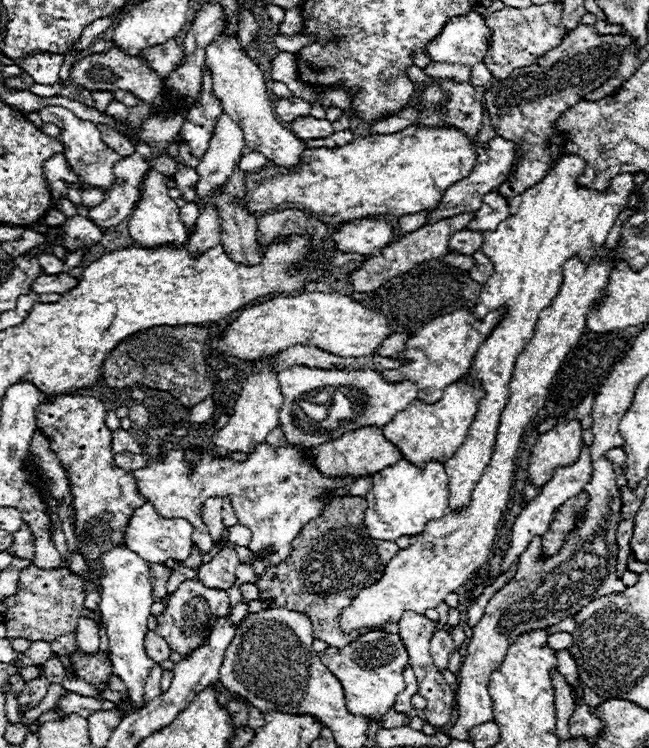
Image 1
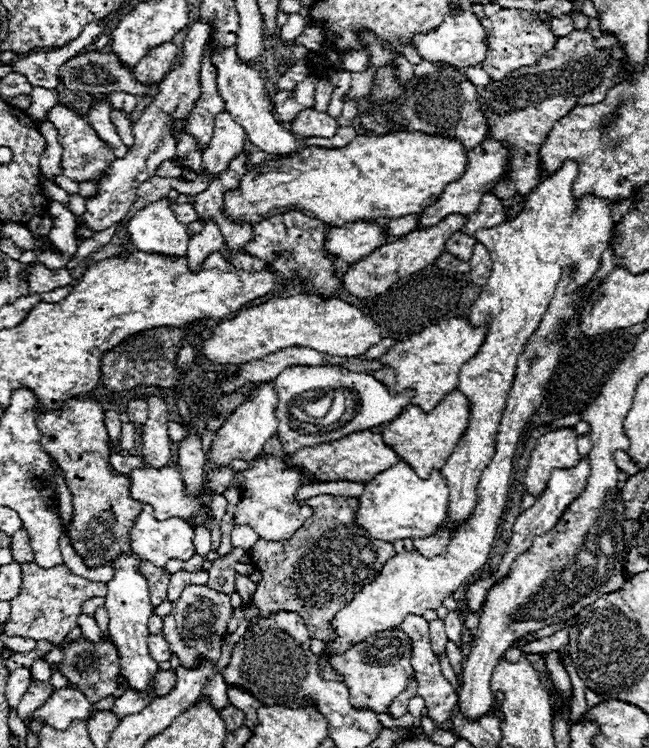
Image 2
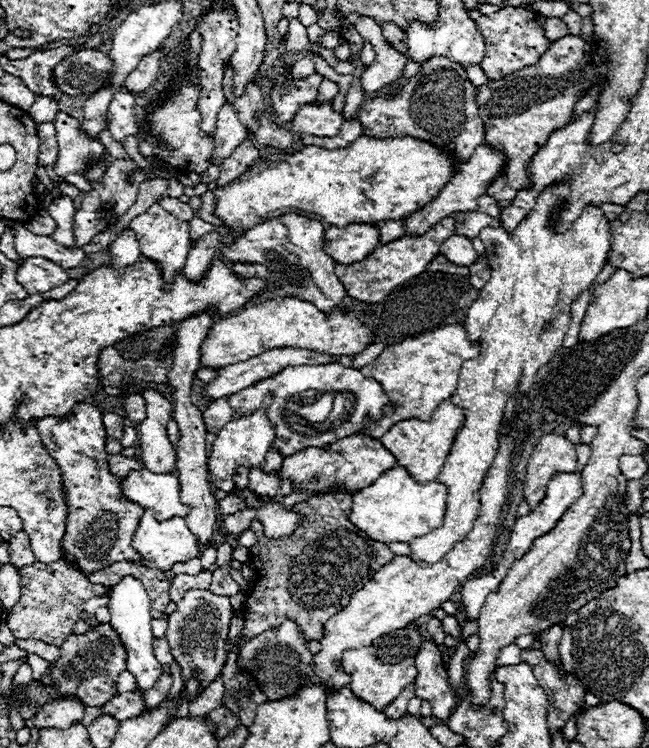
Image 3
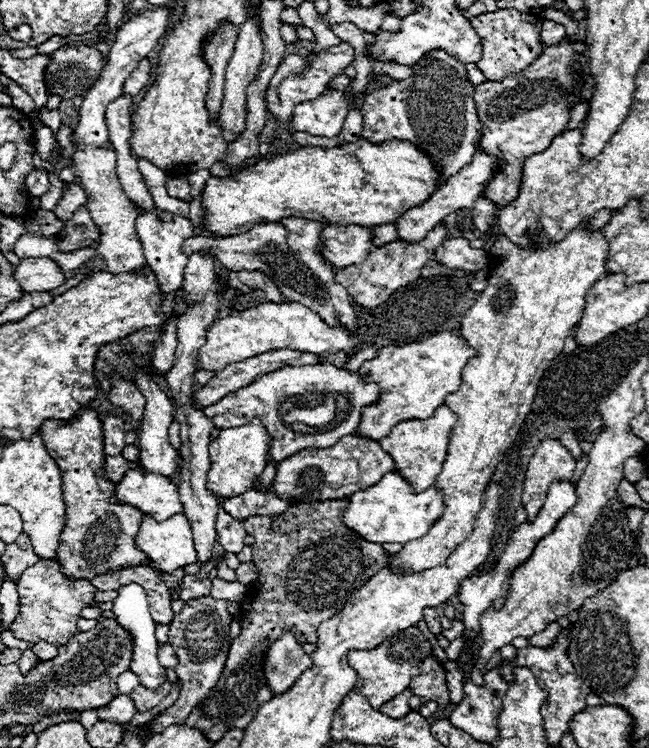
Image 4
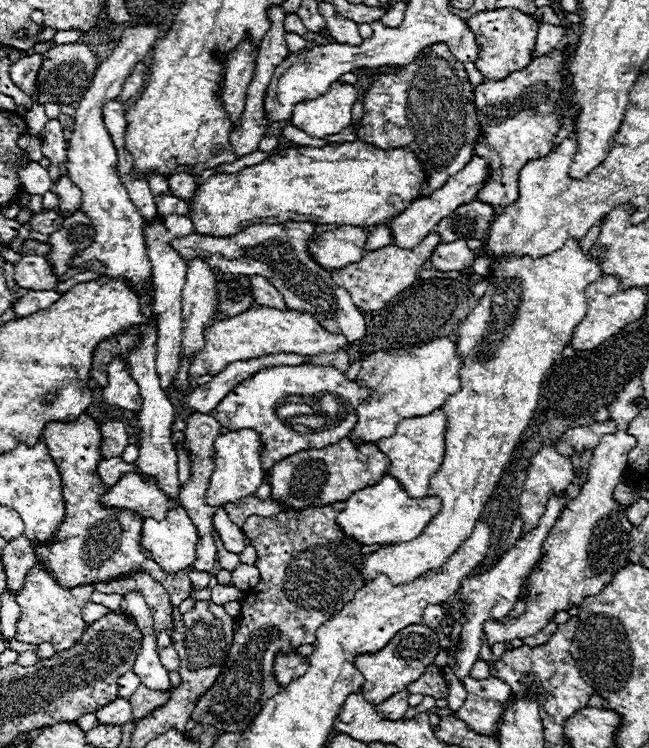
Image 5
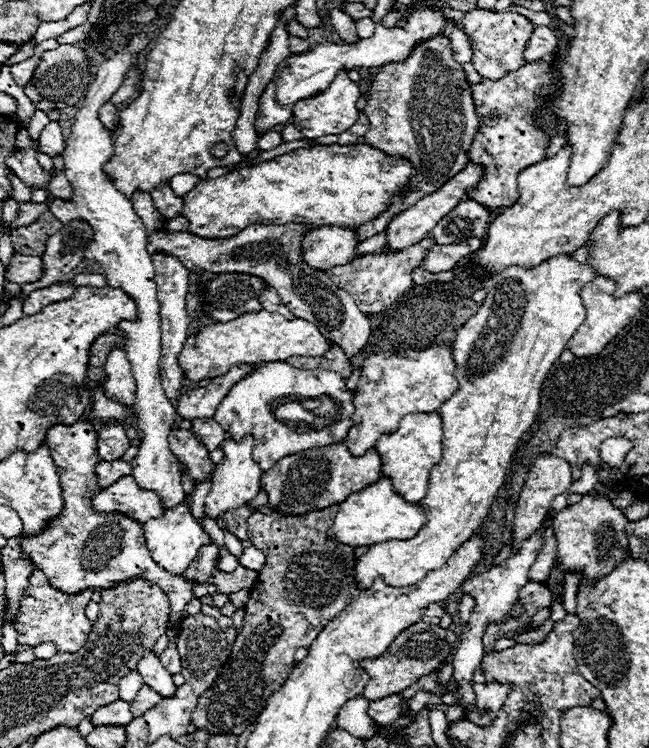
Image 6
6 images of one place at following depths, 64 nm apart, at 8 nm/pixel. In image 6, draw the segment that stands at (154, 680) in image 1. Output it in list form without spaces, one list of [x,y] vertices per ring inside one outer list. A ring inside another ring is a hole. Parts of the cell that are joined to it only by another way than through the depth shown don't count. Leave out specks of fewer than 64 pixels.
[[[116,700],[112,704],[106,704],[104,708],[98,708],[96,714],[92,714],[94,726],[126,726],[132,722],[130,704],[124,700]]]

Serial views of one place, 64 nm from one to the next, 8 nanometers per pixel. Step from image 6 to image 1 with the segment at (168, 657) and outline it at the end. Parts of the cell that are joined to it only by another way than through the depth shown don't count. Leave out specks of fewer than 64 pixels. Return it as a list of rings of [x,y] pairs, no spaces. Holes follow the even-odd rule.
[[[150,630],[148,636],[144,638],[144,648],[148,648],[148,656],[152,656],[152,660],[156,660],[156,662],[164,662],[170,656],[170,648],[168,648],[166,640],[160,638],[154,630]]]

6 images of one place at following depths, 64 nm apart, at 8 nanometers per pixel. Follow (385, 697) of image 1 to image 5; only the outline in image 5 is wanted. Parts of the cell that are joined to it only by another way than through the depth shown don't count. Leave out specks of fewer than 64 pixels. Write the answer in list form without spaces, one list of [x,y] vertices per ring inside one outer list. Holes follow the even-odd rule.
[[[414,624],[412,628],[402,628],[380,652],[354,656],[354,664],[364,676],[362,696],[370,704],[376,706],[376,704],[384,702],[386,698],[406,690],[406,686],[410,682],[414,682],[416,678],[420,678],[424,674],[426,666],[434,662],[438,650],[440,650],[440,644],[438,644],[436,630],[430,630],[428,626],[422,626],[422,624]]]

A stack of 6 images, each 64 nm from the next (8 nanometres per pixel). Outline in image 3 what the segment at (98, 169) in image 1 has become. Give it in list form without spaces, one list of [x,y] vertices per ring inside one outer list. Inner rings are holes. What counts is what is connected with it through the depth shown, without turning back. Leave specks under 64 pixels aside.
[[[58,112],[54,126],[60,146],[58,162],[54,164],[54,172],[58,176],[84,174],[86,166],[98,164],[108,154],[102,142],[92,140],[84,130],[80,130],[80,120],[72,118],[70,114]]]

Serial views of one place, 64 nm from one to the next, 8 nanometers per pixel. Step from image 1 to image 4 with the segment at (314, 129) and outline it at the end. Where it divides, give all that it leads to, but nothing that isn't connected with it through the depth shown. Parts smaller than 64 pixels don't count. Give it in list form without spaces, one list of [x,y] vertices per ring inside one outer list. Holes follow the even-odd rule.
[[[330,90],[316,100],[298,104],[290,122],[296,132],[308,132],[312,136],[332,138],[340,134],[348,110],[350,110],[348,92]]]

